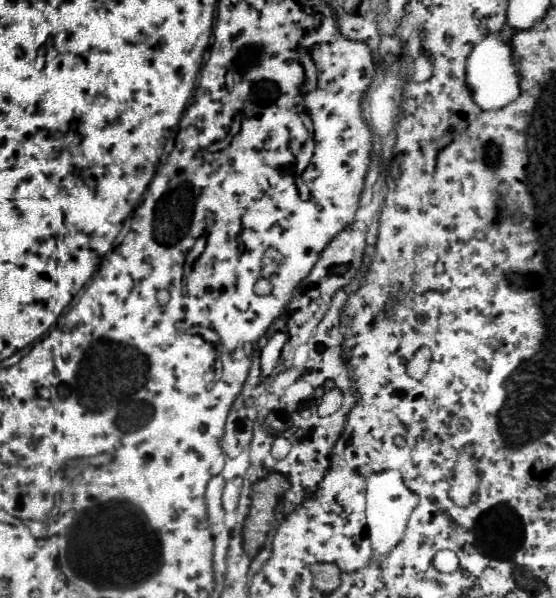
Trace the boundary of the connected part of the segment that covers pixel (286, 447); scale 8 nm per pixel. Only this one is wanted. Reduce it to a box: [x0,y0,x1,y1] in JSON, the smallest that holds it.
[270,436,292,461]

